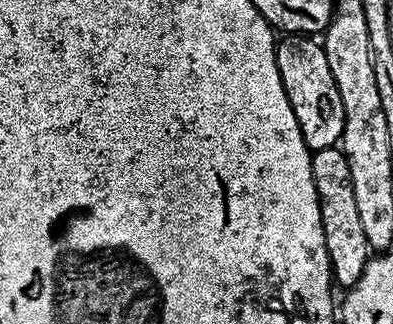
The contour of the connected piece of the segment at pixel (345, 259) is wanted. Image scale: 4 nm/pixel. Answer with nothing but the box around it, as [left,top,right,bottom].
[312,146,372,288]

